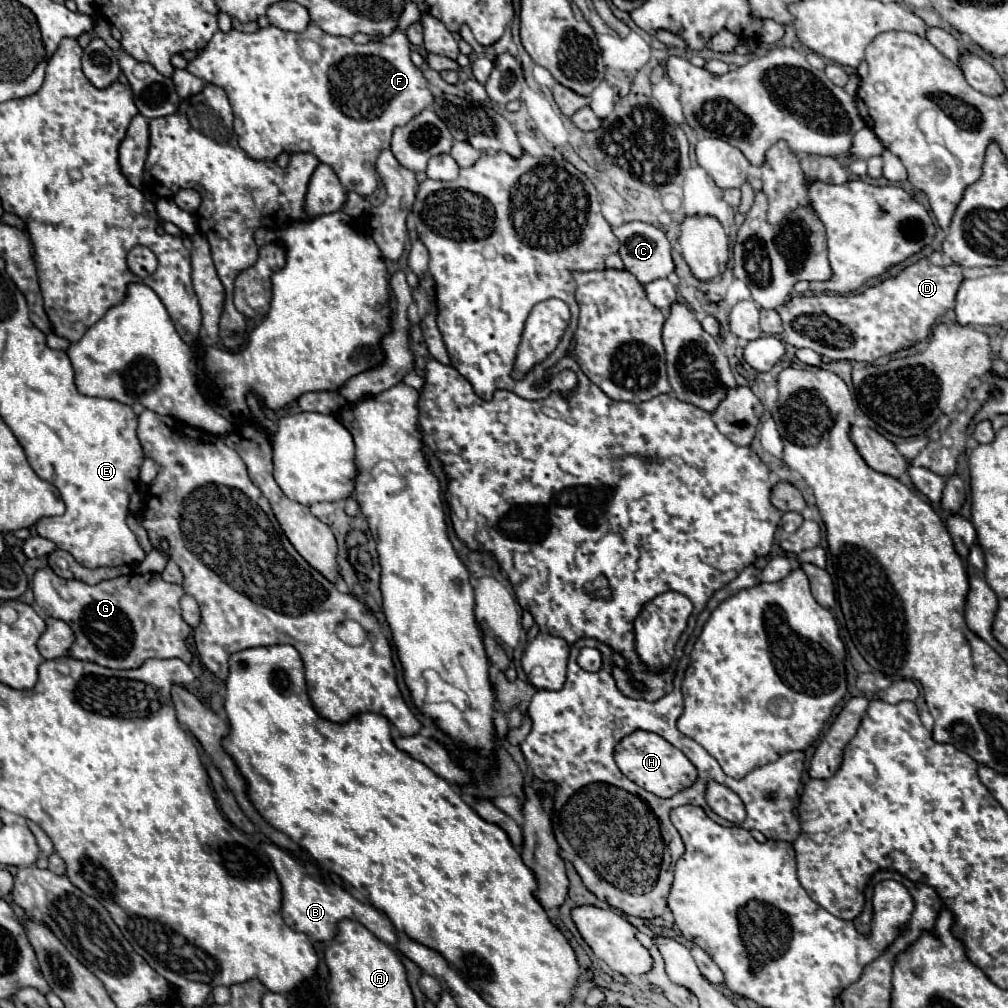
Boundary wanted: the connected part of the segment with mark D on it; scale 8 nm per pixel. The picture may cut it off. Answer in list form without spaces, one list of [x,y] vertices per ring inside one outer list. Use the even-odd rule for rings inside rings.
[[[921,258],[915,264],[905,266],[897,276],[883,278],[879,284],[869,286],[861,294],[803,294],[793,296],[787,304],[777,308],[783,330],[785,342],[795,348],[811,348],[819,352],[827,360],[859,360],[873,364],[875,360],[895,354],[905,348],[913,348],[921,340],[927,338],[929,328],[935,324],[937,318],[945,314],[945,310],[955,306],[955,294],[963,280],[963,268],[959,264],[949,266],[935,266],[929,258]]]

